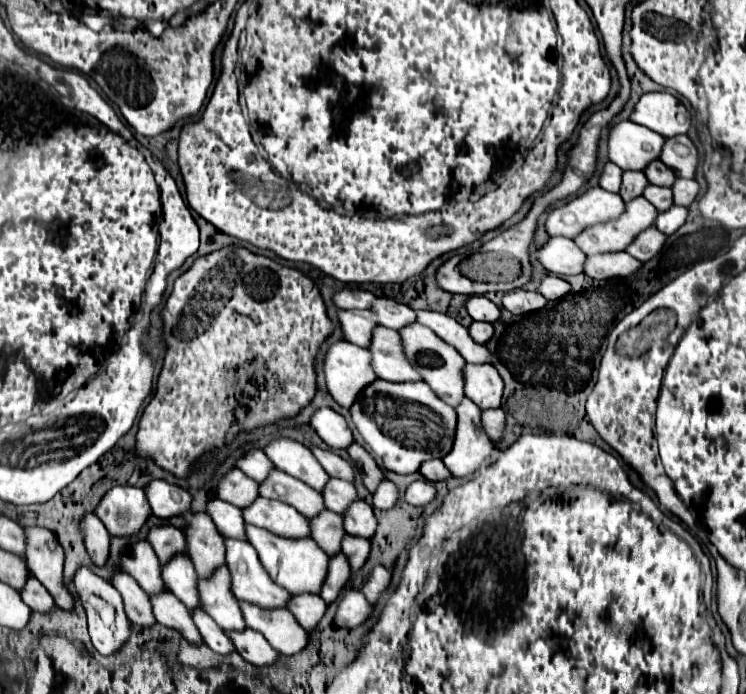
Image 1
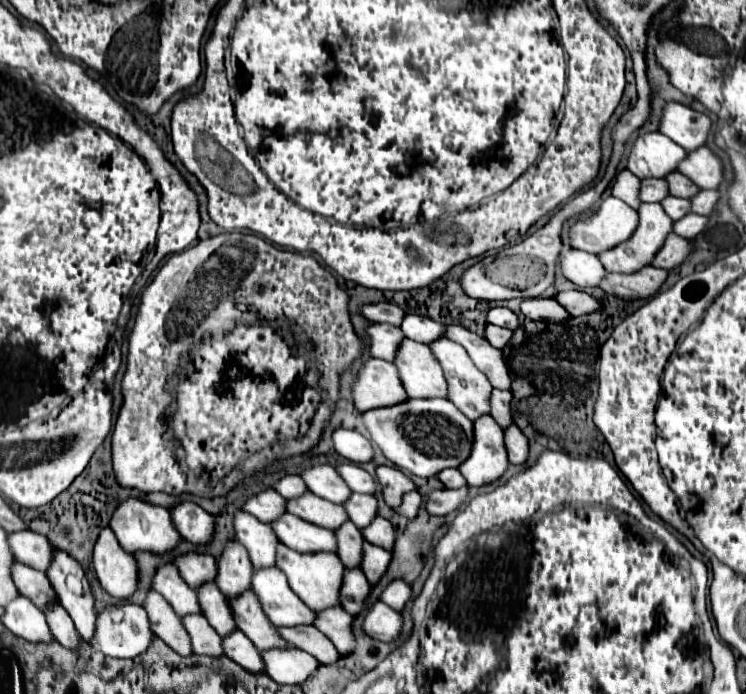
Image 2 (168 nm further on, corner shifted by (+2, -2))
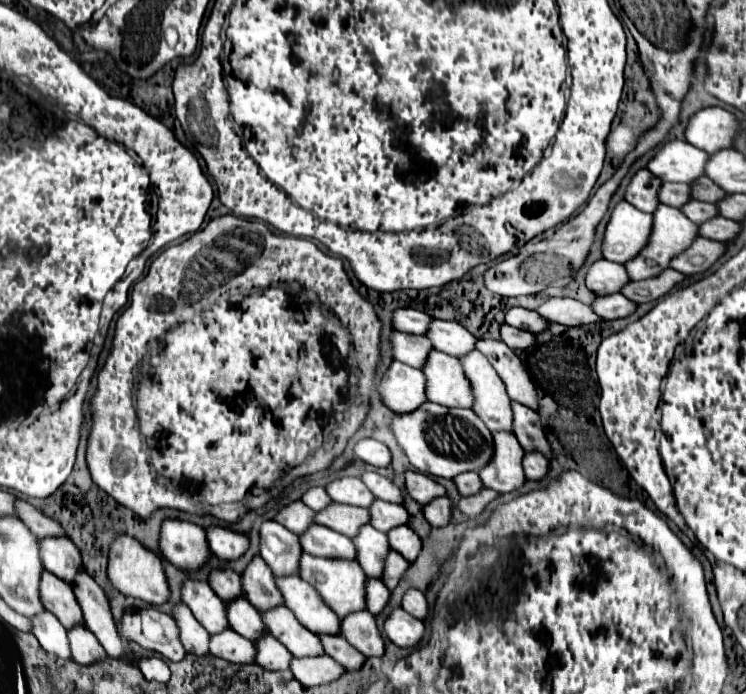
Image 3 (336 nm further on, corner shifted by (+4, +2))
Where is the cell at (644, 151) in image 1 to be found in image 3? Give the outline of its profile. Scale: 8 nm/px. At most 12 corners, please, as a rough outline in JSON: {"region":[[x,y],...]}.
{"region":[[666,141],[648,169],[670,183],[704,175],[708,153]]}

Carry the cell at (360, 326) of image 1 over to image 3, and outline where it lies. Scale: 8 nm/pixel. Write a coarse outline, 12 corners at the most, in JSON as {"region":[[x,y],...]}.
{"region":[[394,331],[394,359],[424,367],[428,337]]}

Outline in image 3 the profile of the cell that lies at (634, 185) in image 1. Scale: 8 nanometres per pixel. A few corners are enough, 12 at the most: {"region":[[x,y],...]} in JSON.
{"region":[[664,183],[660,203],[680,209],[692,201],[690,185]]}

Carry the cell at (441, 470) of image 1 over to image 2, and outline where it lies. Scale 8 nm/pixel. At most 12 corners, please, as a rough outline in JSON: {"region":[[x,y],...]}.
{"region":[[444,469],[436,475],[450,489],[460,489],[466,479],[458,469]]}

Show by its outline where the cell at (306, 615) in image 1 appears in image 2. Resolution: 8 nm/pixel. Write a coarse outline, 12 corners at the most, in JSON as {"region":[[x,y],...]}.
{"region":[[340,607],[316,611],[314,627],[340,655],[356,649],[352,615]]}

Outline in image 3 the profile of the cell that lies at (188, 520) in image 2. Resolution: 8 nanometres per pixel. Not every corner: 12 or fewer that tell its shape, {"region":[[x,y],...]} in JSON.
{"region":[[208,527],[212,553],[224,561],[240,559],[250,547],[246,535]]}

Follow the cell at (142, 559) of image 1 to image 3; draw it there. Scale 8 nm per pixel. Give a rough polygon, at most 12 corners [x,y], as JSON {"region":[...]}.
{"region":[[188,579],[182,599],[212,635],[230,629],[224,601]]}

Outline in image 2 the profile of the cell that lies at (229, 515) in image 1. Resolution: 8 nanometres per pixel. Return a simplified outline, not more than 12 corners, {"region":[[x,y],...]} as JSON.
{"region":[[254,515],[232,525],[254,567],[272,567],[278,537]]}

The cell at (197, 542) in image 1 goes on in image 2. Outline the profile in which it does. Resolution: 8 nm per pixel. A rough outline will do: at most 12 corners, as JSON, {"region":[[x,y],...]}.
{"region":[[238,541],[216,557],[214,583],[226,597],[250,589],[252,563]]}

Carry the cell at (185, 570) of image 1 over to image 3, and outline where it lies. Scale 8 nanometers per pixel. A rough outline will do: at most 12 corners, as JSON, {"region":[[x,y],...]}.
{"region":[[248,601],[226,603],[230,627],[258,641],[268,633],[260,611]]}

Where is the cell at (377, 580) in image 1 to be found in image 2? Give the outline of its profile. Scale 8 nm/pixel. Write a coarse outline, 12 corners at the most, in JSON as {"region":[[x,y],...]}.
{"region":[[394,579],[382,591],[380,601],[400,609],[410,601],[410,585]]}

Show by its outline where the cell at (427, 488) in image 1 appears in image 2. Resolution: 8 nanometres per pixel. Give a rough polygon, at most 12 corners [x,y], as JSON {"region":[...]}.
{"region":[[436,489],[426,495],[428,513],[446,515],[466,499],[462,489]]}

